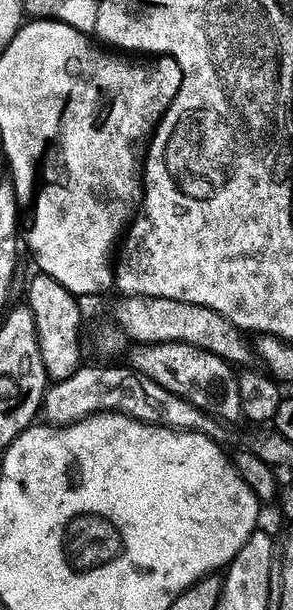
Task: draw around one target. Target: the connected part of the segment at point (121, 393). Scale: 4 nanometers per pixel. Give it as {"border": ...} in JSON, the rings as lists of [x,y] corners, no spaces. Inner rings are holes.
{"border":[[[100,364],[104,366],[81,365],[80,370],[72,378],[65,382],[55,383],[49,389],[47,396],[44,397],[44,407],[42,409],[42,418],[47,425],[55,426],[73,426],[76,422],[81,422],[87,418],[93,418],[95,414],[124,414],[127,418],[133,418],[139,422],[145,422],[151,426],[165,426],[167,430],[185,430],[206,436],[210,440],[221,444],[228,444],[232,434],[229,423],[222,422],[220,419],[194,408],[190,400],[182,400],[182,396],[174,396],[174,392],[166,392],[162,384],[154,384],[144,374],[132,369],[131,365],[108,366],[112,364]]]}

